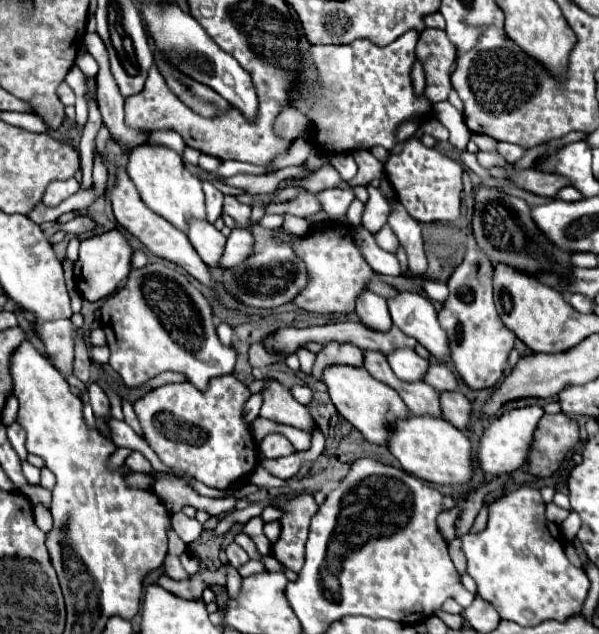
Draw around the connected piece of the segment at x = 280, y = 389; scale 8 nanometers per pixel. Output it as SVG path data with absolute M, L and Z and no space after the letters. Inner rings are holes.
M269 377L269 379L265 379L265 387L261 389L261 395L263 395L261 415L265 419L313 431L315 419L305 409L305 405L295 401L295 397L291 395L291 391L285 385L281 385L279 381Z

